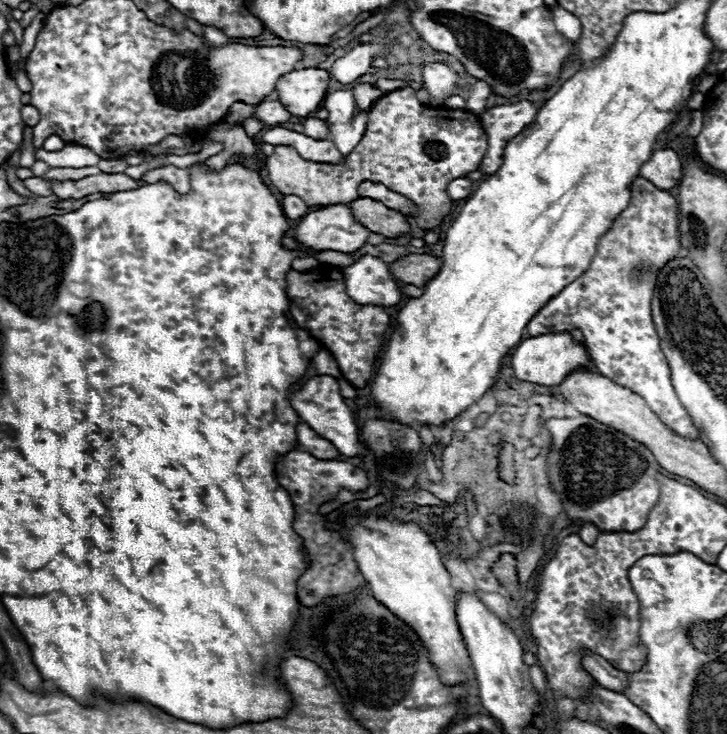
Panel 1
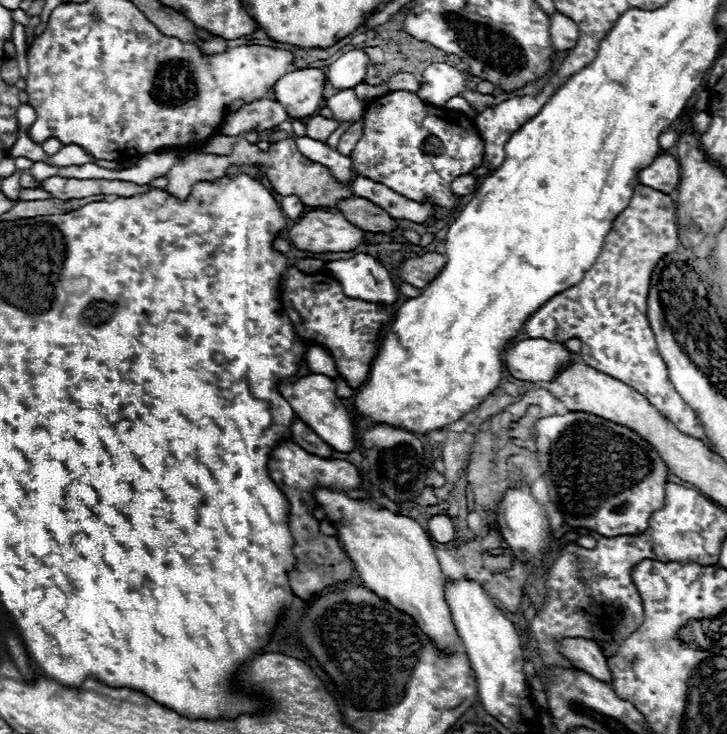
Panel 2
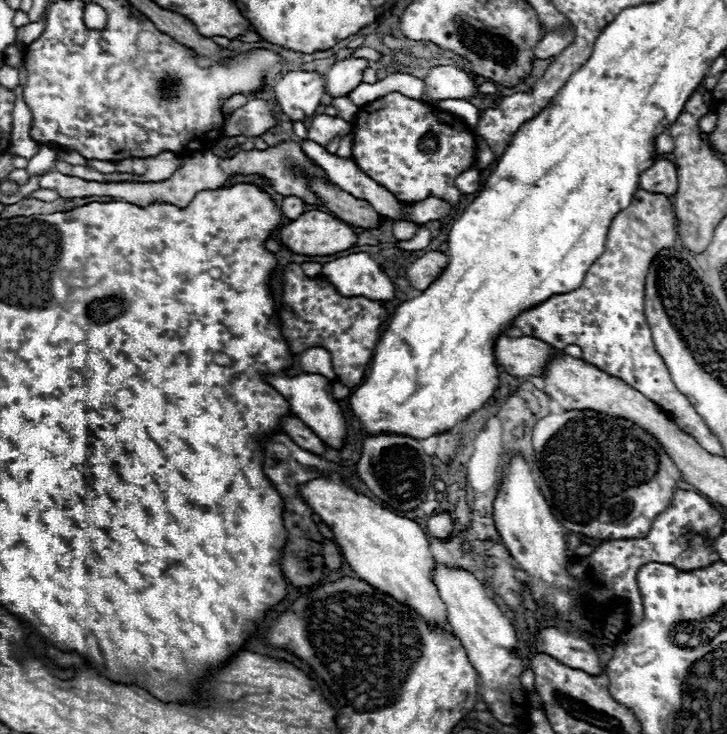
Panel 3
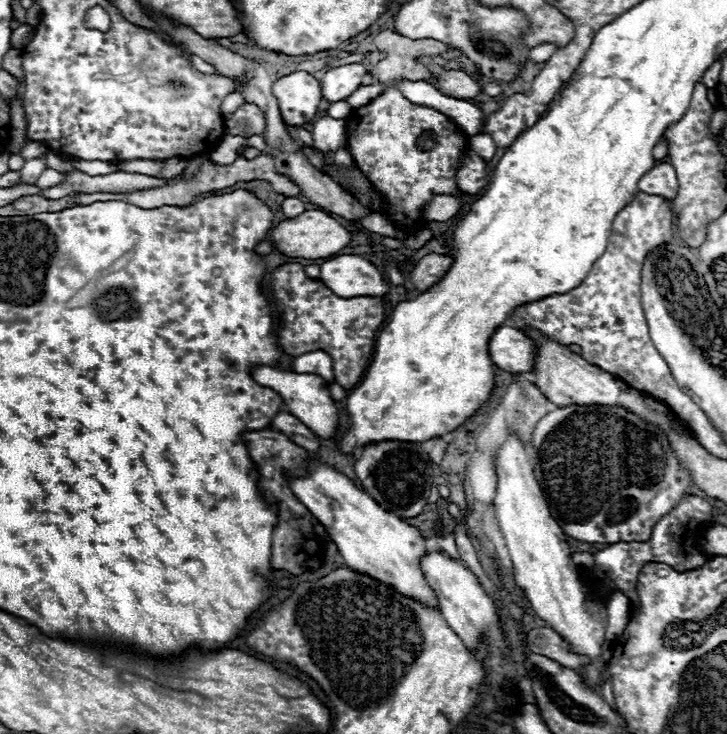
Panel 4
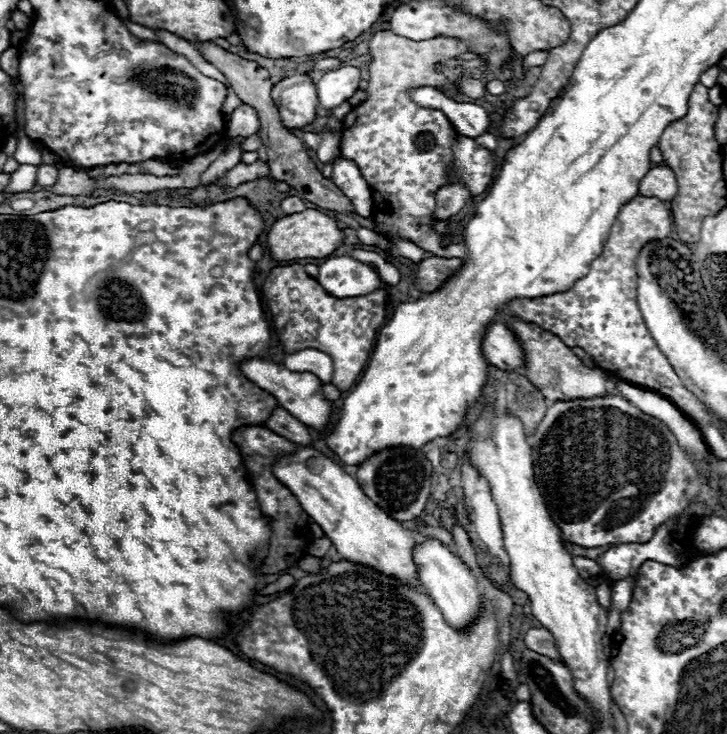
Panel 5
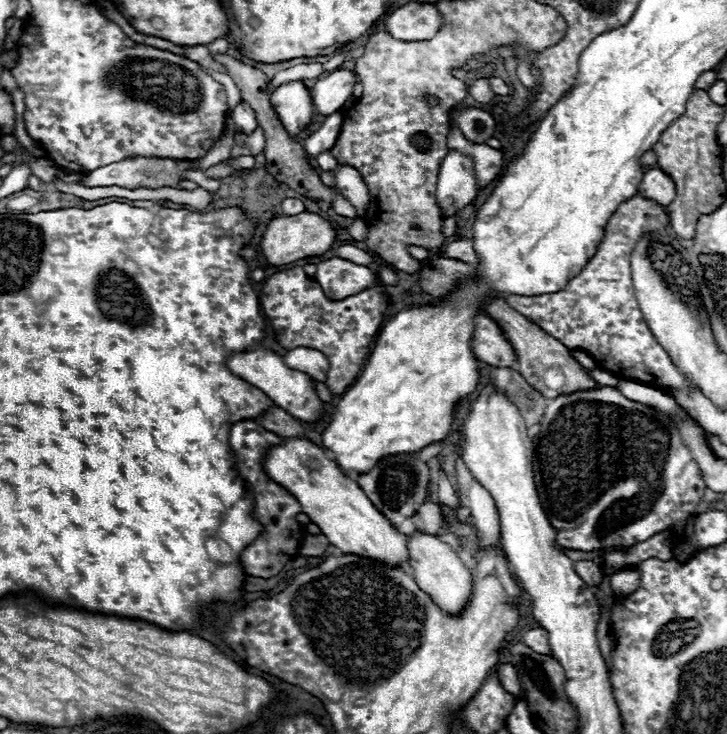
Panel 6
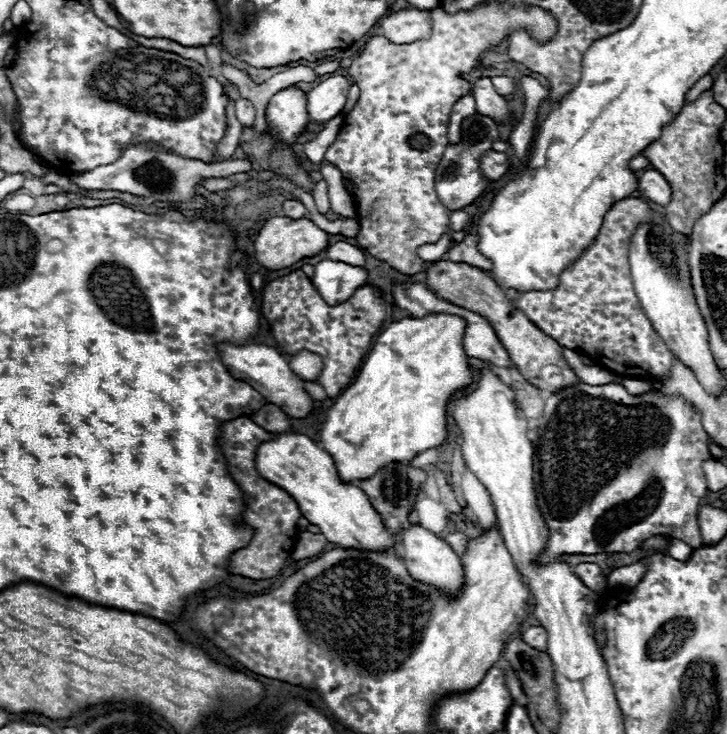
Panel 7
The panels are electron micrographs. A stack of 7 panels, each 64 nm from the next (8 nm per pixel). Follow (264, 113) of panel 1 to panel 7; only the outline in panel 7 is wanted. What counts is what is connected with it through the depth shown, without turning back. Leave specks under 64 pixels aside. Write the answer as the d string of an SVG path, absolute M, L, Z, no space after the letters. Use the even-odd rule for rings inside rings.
M240 98L234 108L236 108L236 118L238 118L238 122L240 122L244 128L246 128L246 126L254 126L256 110L254 110L254 106L252 106L250 100Z

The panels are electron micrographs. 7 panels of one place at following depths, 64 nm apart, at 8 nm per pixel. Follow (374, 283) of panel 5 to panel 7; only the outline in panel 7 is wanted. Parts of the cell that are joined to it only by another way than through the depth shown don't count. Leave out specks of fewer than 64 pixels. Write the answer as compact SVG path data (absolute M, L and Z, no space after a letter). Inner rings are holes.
M322 260L314 266L312 284L320 288L320 296L328 304L340 304L368 284L368 270L338 260Z

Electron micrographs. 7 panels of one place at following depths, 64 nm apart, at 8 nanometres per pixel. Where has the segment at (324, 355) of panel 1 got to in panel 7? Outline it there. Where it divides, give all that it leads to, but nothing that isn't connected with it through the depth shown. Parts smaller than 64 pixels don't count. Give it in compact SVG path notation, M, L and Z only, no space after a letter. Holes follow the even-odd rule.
M306 350L294 354L294 356L288 360L288 364L290 364L290 368L292 368L298 376L304 376L304 380L310 380L310 382L320 376L322 366L324 366L324 364L322 364L322 358L320 358L318 354L312 354L312 352L306 352Z

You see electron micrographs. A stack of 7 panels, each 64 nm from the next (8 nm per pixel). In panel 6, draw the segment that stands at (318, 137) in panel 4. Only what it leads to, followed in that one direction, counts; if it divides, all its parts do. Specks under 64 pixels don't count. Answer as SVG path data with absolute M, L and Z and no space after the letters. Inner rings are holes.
M330 148L324 150L324 152L320 152L320 154L316 156L316 160L318 160L318 164L320 164L322 170L334 170L334 168L336 168L336 158L332 156Z

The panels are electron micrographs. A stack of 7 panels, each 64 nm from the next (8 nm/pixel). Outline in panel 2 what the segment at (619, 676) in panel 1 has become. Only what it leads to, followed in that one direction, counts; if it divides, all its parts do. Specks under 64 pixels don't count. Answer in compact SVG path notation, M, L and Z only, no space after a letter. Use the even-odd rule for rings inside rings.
M568 638L560 644L560 652L572 660L572 664L586 674L594 676L596 680L602 680L606 684L612 684L612 672L608 668L606 656L596 648L596 644L588 640L576 640Z

